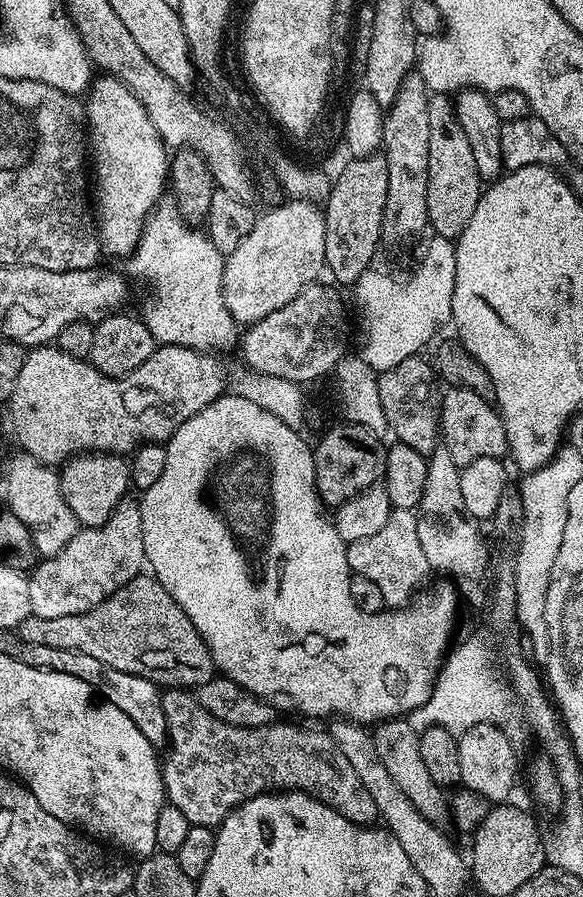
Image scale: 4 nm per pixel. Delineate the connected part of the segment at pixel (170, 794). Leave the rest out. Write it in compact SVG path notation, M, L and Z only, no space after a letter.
M168 688L162 695L162 710L166 714L168 760L163 761L164 794L167 803L178 806L186 814L189 825L201 824L215 829L235 808L250 798L265 792L305 792L307 796L318 798L318 802L330 805L342 818L355 824L372 826L380 820L374 797L366 790L366 785L358 779L358 773L342 750L333 742L326 730L299 728L296 724L273 722L257 728L232 726L208 713L199 704L191 691L183 688Z

